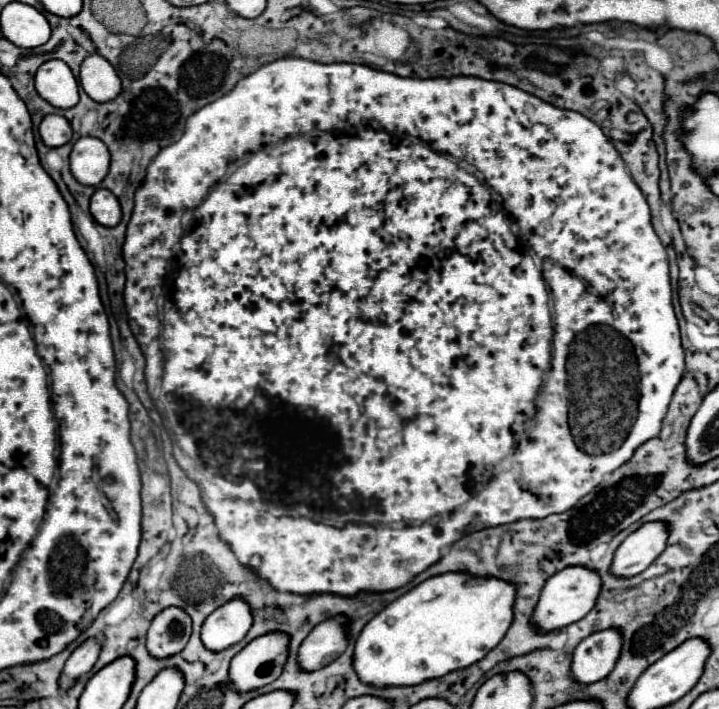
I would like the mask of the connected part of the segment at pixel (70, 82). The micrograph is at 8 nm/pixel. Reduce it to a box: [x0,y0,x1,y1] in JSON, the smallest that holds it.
[35,60,79,110]

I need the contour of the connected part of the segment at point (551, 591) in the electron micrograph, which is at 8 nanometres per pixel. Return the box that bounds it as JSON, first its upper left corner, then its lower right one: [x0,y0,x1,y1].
[533,566,601,632]

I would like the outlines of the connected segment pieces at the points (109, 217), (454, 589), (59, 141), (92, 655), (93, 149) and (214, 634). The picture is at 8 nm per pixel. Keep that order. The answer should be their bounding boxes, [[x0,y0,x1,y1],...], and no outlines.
[[91,190,121,226],[353,574,517,686],[39,114,73,148],[59,636,103,690],[71,136,109,186],[201,598,253,650]]

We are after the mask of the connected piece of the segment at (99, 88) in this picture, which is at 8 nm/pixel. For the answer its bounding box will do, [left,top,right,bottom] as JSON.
[79,54,121,102]

